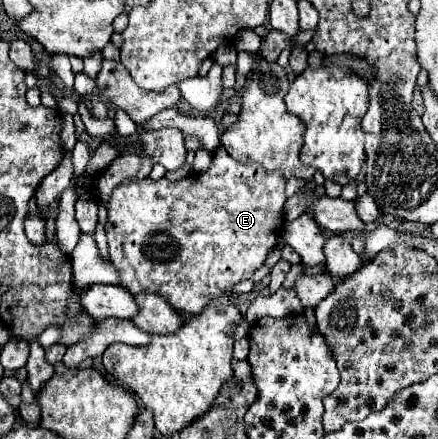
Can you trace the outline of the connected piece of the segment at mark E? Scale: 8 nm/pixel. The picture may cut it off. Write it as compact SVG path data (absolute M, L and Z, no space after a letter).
M219 146L213 152L213 162L211 168L203 174L189 174L187 178L179 180L179 182L169 182L167 178L161 180L139 180L139 182L127 182L121 184L119 188L113 190L109 206L107 206L107 224L105 224L105 232L107 232L107 242L109 242L109 256L113 266L119 272L119 284L125 286L131 294L139 294L139 292L151 292L157 296L163 296L175 310L187 312L191 316L199 314L211 300L219 298L225 290L229 290L231 286L239 284L241 280L247 280L253 276L253 272L263 266L269 250L275 246L275 242L279 240L281 232L283 232L283 204L285 204L285 178L279 172L265 172L265 168L261 168L259 164L243 164L235 158L231 158L227 154L227 150L223 146Z

